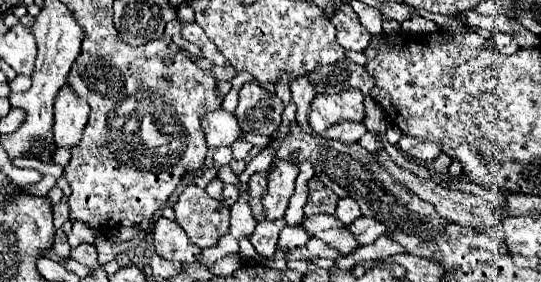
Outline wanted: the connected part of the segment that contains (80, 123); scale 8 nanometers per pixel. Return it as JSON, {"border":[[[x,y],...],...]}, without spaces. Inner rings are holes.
{"border":[[[68,84],[58,92],[54,104],[54,140],[58,148],[74,148],[80,144],[80,134],[88,122],[90,106],[76,96]]]}

